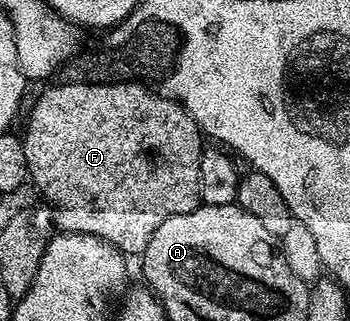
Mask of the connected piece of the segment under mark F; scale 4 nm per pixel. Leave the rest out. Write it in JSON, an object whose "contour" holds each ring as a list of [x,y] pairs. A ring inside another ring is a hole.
{"contour":[[[72,82],[74,84],[58,84],[50,88],[34,104],[30,117],[26,120],[26,133],[21,133],[22,150],[26,159],[26,175],[29,183],[38,187],[38,192],[50,203],[54,211],[54,224],[62,234],[77,234],[94,236],[106,244],[118,249],[123,254],[141,254],[152,242],[152,234],[160,227],[160,222],[168,222],[176,214],[188,214],[200,203],[200,158],[204,151],[204,133],[197,122],[190,117],[183,105],[169,95],[157,96],[149,92],[142,82],[132,84],[90,84],[87,82]]]}

